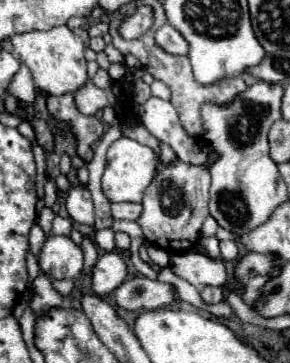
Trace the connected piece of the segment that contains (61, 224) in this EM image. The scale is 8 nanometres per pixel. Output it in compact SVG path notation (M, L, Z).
M60 215L54 217L54 223L52 223L52 235L70 235L72 231L72 223Z

